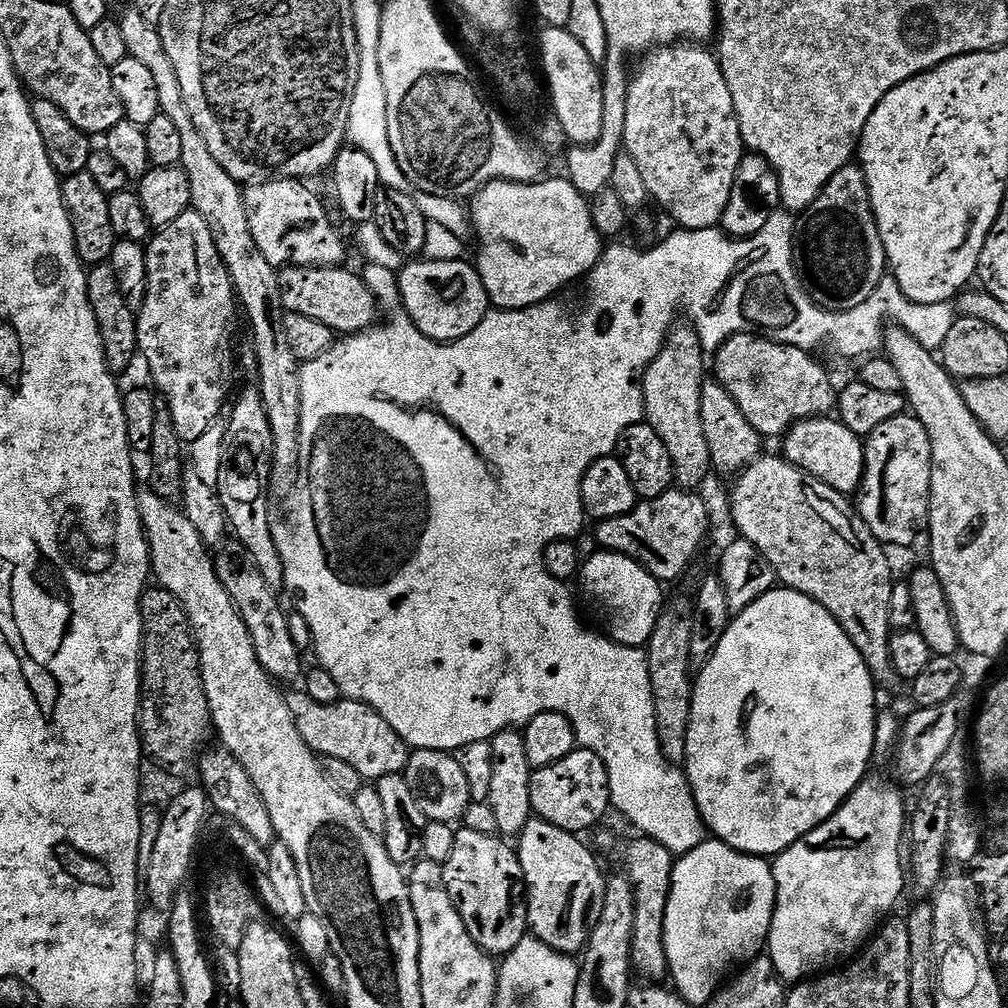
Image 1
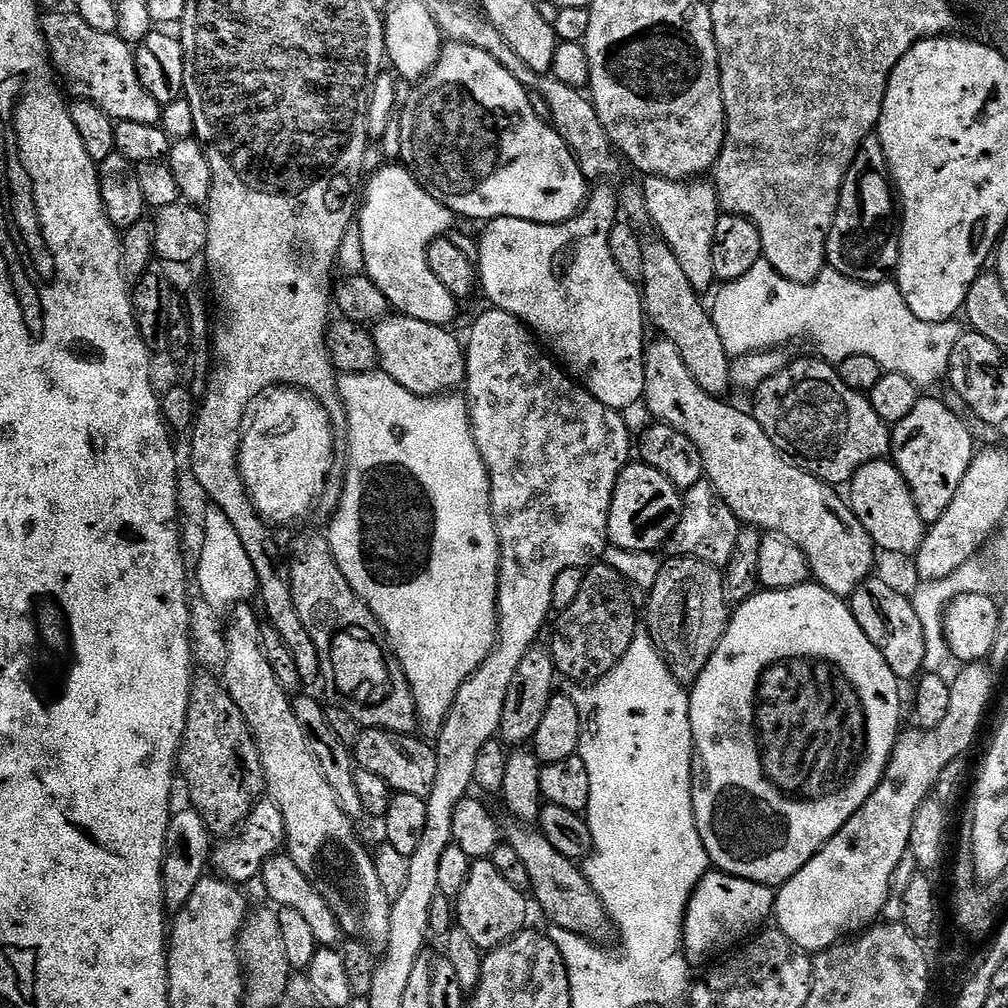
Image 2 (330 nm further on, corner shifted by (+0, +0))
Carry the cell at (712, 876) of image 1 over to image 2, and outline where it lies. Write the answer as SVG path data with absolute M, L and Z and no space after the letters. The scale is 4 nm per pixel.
M719 870L709 871L693 892L688 903L688 913L684 916L684 950L689 961L708 960L719 952L727 953L735 949L741 942L747 941L753 934L761 931L767 925L764 924L767 920L769 923L773 919L775 906L776 892L769 885L750 882L746 878L730 876Z

